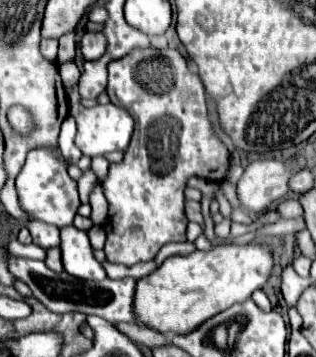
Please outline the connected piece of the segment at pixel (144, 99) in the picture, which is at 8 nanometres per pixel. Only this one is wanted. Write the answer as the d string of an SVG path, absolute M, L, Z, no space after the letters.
M134 49L126 57L112 61L108 65L108 89L110 101L126 111L136 113L136 123L140 129L138 157L136 161L120 161L110 165L110 173L102 183L104 195L108 199L108 217L114 225L112 235L108 235L104 253L110 263L120 263L132 267L140 261L150 261L156 257L162 245L170 241L186 241L186 213L184 213L184 189L190 177L202 177L210 181L224 181L230 167L230 153L226 145L218 139L214 125L208 115L204 85L200 77L192 71L188 61L176 49Z

